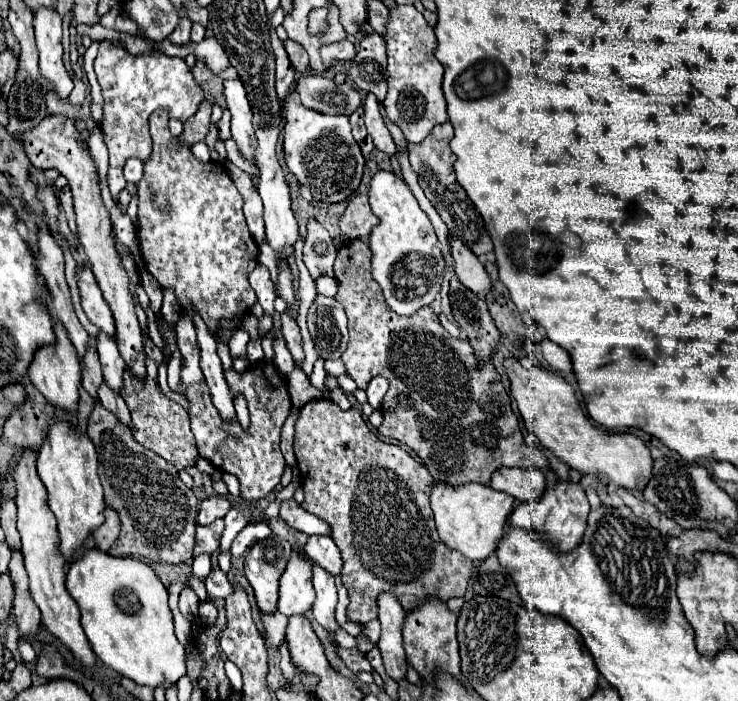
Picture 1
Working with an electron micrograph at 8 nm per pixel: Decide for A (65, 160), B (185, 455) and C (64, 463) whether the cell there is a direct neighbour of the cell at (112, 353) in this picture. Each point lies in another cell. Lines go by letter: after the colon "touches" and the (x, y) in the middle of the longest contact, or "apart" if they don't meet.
A: touches (120, 351)
B: touches (122, 380)
C: apart

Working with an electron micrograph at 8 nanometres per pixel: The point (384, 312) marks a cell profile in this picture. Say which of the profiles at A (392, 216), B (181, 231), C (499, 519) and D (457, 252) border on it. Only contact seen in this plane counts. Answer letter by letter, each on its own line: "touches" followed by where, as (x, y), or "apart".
A: touches (382, 291)
B: apart
C: touches (462, 484)
D: apart

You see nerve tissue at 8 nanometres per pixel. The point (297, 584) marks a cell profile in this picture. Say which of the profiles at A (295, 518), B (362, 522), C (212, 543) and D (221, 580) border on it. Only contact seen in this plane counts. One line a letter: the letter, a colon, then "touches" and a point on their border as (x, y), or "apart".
A: apart
B: apart
C: apart
D: apart

